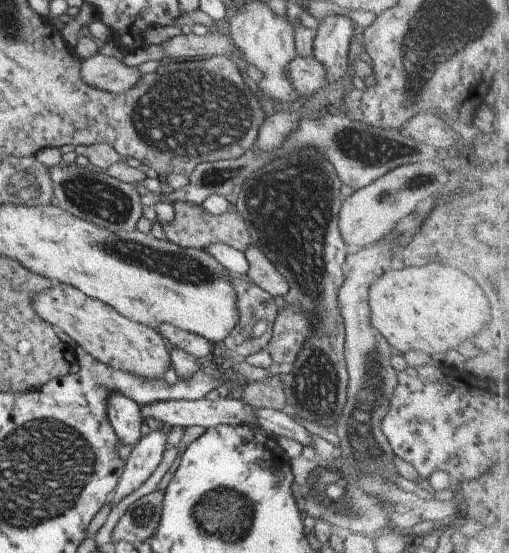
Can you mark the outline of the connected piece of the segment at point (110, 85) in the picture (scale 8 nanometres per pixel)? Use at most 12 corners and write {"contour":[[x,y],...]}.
{"contour":[[95,53],[81,66],[87,86],[127,92],[141,75],[123,59]]}

